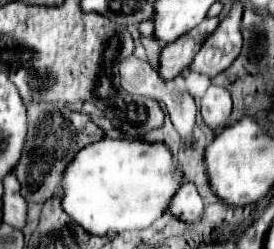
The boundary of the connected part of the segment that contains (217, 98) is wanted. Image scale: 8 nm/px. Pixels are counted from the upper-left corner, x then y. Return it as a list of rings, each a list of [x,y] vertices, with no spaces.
[[[210,86],[200,102],[200,112],[210,132],[216,134],[222,128],[222,124],[230,120],[230,112],[232,112],[230,92],[222,86]]]

